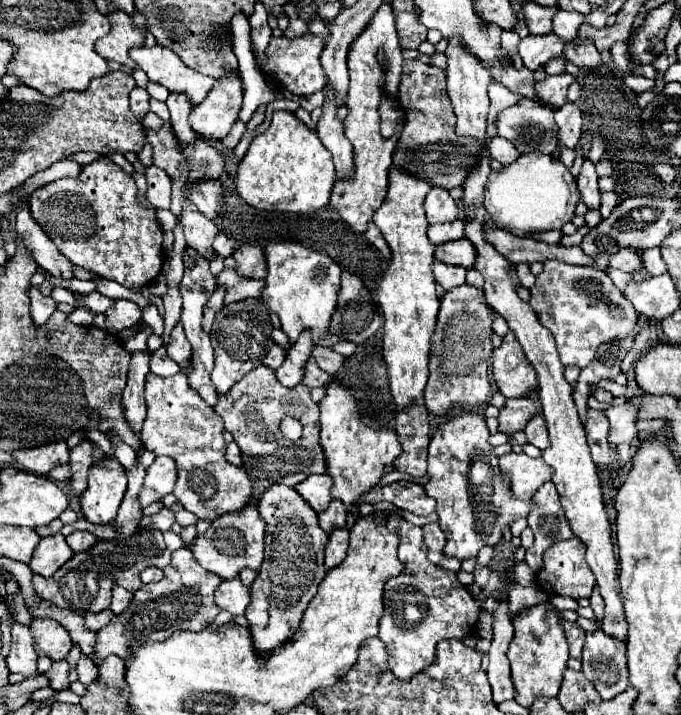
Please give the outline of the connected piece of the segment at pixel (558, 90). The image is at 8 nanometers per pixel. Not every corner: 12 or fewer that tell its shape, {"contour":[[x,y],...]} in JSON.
{"contour":[[570,73],[536,83],[542,103],[562,107],[574,77]]}

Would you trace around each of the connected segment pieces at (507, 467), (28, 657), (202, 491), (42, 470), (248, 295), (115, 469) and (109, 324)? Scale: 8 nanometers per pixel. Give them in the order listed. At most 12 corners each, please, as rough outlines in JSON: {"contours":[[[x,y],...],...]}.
{"contours":[[[526,453],[498,457],[516,499],[528,501],[550,481],[542,459]],[[12,617],[12,645],[6,663],[12,673],[36,675],[32,631]],[[146,375],[142,445],[200,519],[248,505],[224,423],[188,377]],[[66,441],[14,451],[18,467],[48,475],[70,461]],[[224,269],[218,283],[226,285],[226,303],[260,299],[264,279],[246,279]],[[96,463],[80,495],[82,517],[114,523],[126,493],[126,471]],[[115,300],[106,329],[116,333],[142,321],[130,300]]]}

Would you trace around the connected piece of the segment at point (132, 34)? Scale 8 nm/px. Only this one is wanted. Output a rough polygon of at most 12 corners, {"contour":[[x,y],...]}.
{"contour":[[122,11],[108,15],[110,35],[96,41],[96,53],[136,69],[128,57],[144,35]]}

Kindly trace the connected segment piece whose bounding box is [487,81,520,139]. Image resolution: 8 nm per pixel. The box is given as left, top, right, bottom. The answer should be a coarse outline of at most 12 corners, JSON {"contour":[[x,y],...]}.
{"contour":[[492,81],[488,85],[490,105],[487,136],[497,136],[494,115],[520,99],[506,87]]}

